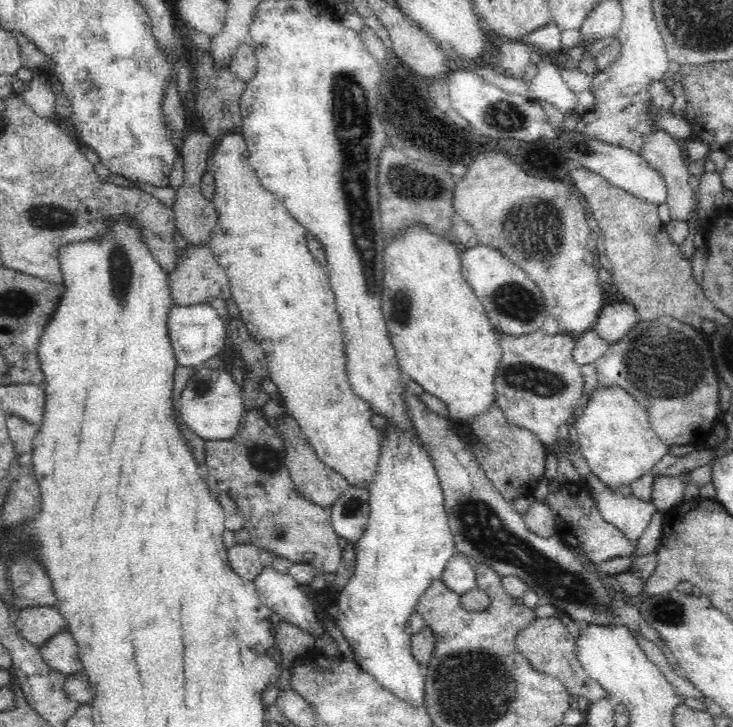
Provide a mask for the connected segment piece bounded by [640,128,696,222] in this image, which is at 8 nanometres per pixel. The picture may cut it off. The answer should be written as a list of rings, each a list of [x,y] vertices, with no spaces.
[[[662,128],[654,130],[650,136],[644,136],[642,158],[660,172],[666,182],[668,198],[666,204],[670,208],[670,222],[690,222],[694,192],[688,186],[688,166],[684,166],[682,152],[678,148],[678,140],[674,140]]]

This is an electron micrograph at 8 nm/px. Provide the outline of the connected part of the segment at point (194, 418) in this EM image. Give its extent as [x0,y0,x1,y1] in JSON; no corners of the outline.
[180,368,246,442]

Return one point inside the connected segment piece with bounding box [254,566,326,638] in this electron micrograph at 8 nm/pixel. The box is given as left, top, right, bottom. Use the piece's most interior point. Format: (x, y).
(282, 593)

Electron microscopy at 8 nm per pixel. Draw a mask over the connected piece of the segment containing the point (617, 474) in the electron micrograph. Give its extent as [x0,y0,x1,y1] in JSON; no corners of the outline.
[576,388,672,492]

